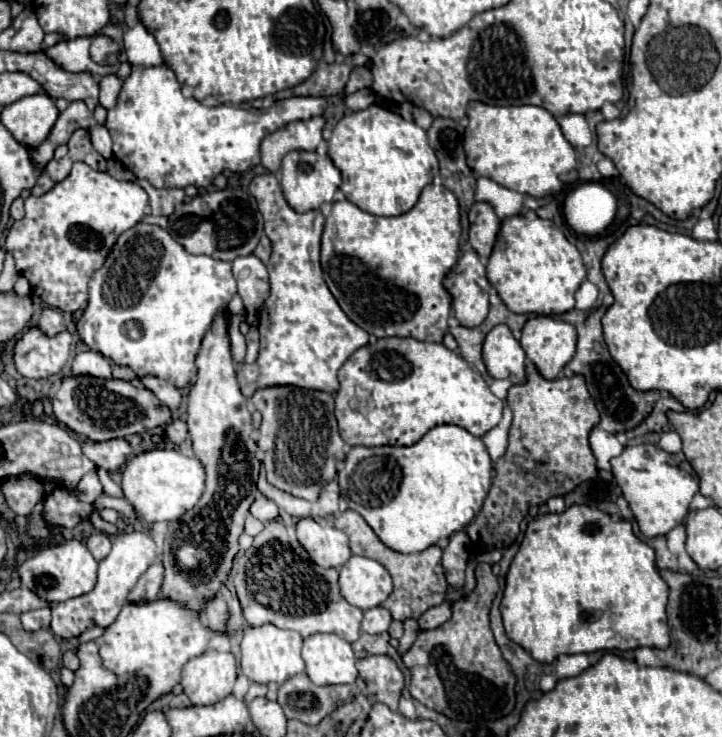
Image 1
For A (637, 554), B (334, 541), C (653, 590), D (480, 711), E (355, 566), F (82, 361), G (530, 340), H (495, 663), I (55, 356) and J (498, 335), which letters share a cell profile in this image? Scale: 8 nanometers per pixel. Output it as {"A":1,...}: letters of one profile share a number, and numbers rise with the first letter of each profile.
{"A":1,"B":2,"C":1,"D":3,"E":4,"F":5,"G":6,"H":3,"I":7,"J":8}

